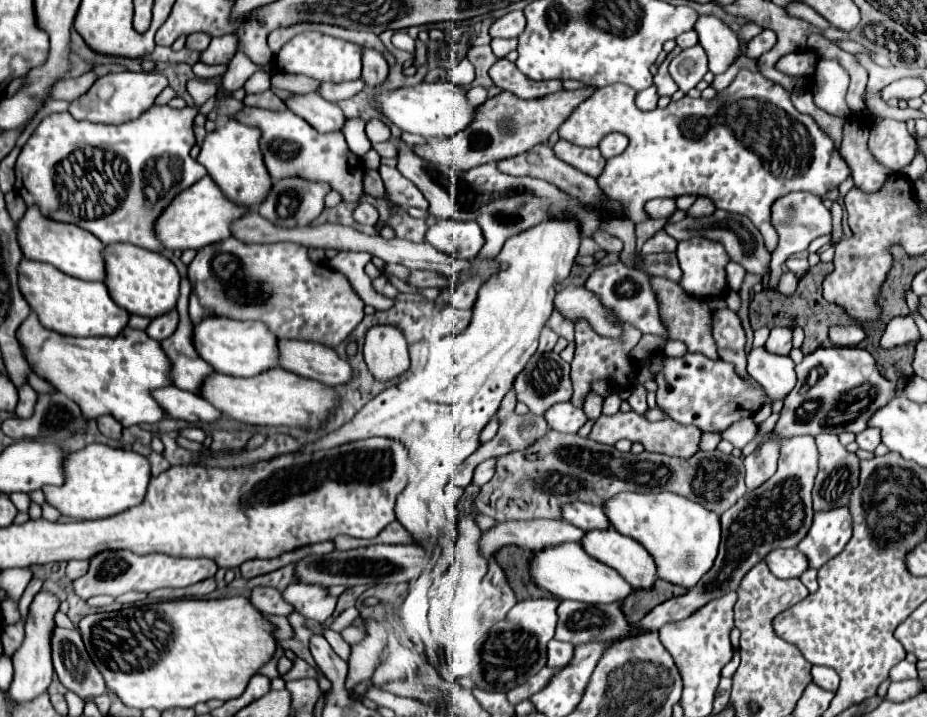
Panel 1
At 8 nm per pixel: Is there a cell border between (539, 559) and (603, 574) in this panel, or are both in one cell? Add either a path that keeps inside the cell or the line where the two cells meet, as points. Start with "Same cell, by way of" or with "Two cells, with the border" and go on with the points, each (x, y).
Same cell, by way of (571, 579)

